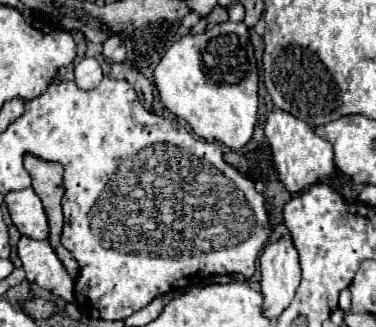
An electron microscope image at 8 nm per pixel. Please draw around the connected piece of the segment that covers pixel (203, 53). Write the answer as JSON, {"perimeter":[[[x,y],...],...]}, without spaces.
{"perimeter":[[[226,21],[208,29],[206,33],[178,39],[154,69],[154,83],[164,107],[172,115],[184,119],[198,137],[206,141],[218,141],[230,149],[238,149],[250,141],[258,111],[258,71],[250,33],[244,23]]]}

